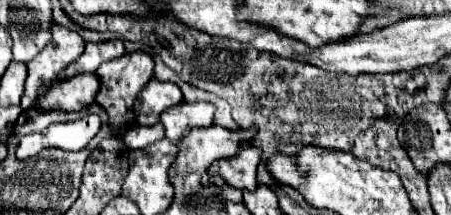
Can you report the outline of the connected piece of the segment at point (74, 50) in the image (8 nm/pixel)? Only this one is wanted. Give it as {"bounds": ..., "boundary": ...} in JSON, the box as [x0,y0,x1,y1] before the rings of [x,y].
{"bounds":[21,25,85,109],"boundary":[[[53,25],[51,33],[53,33],[51,43],[33,61],[27,63],[29,75],[27,75],[25,93],[21,99],[23,109],[35,107],[39,91],[45,85],[55,83],[59,79],[59,73],[83,53],[85,41],[81,39],[79,33],[61,25]]]}

